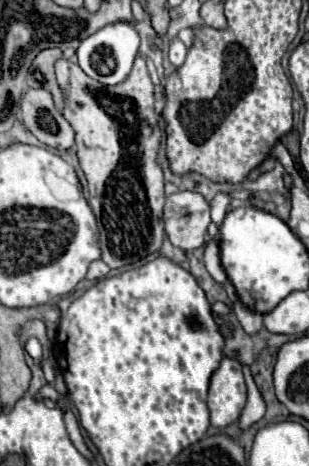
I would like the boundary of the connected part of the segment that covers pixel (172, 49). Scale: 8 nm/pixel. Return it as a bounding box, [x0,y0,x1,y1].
[169,38,187,68]

